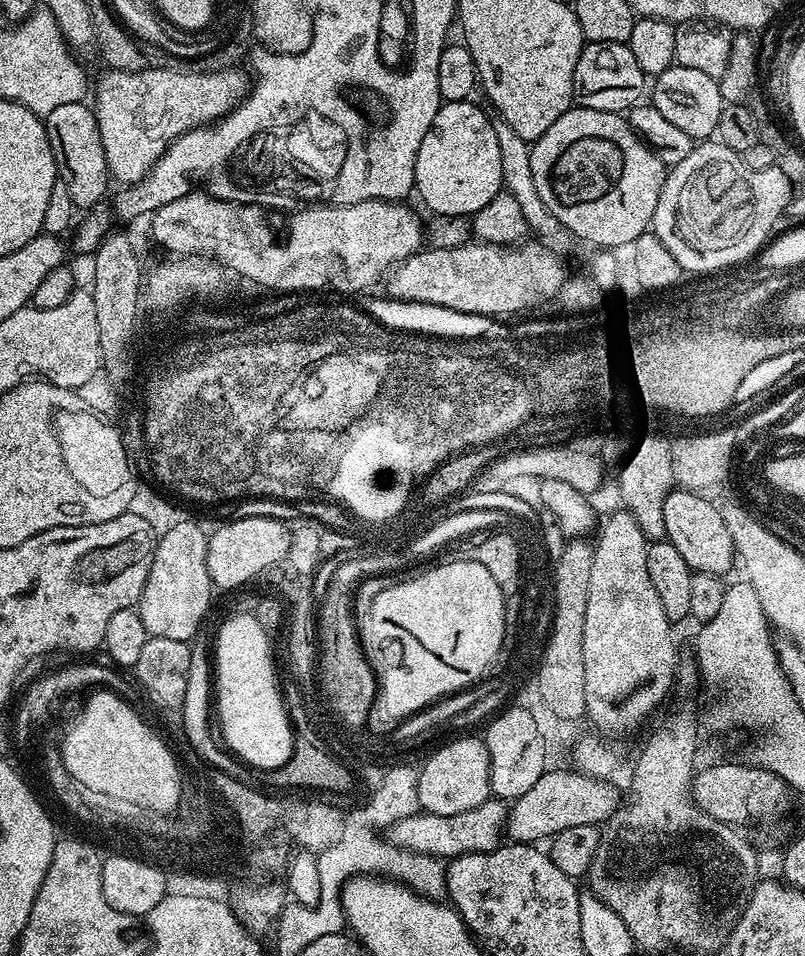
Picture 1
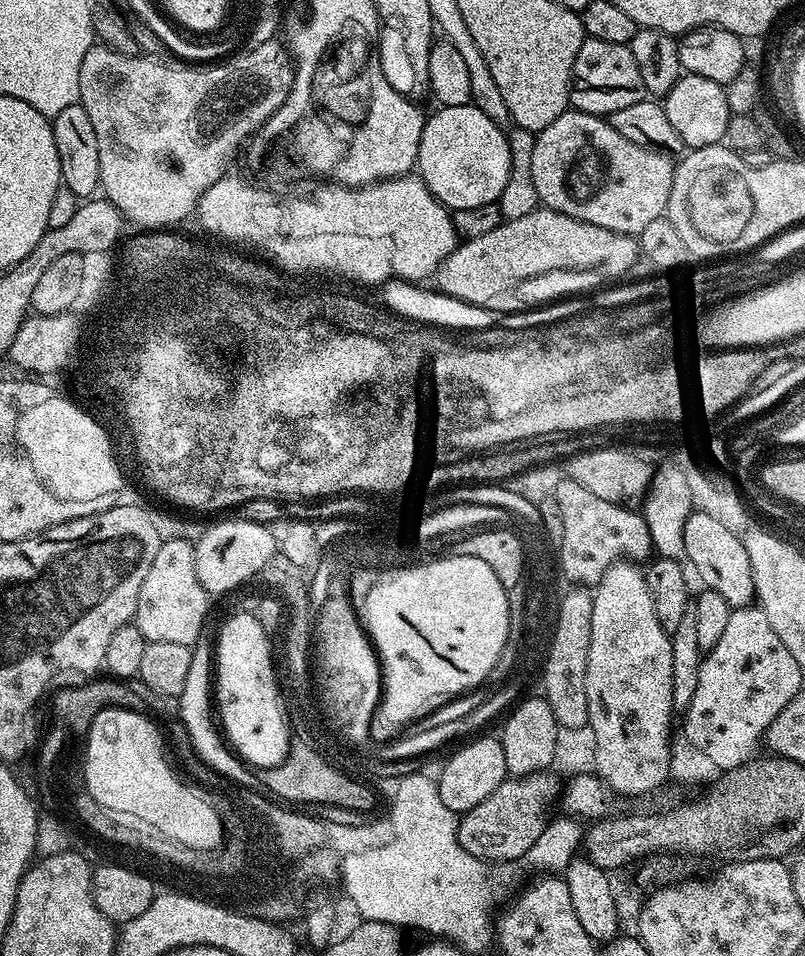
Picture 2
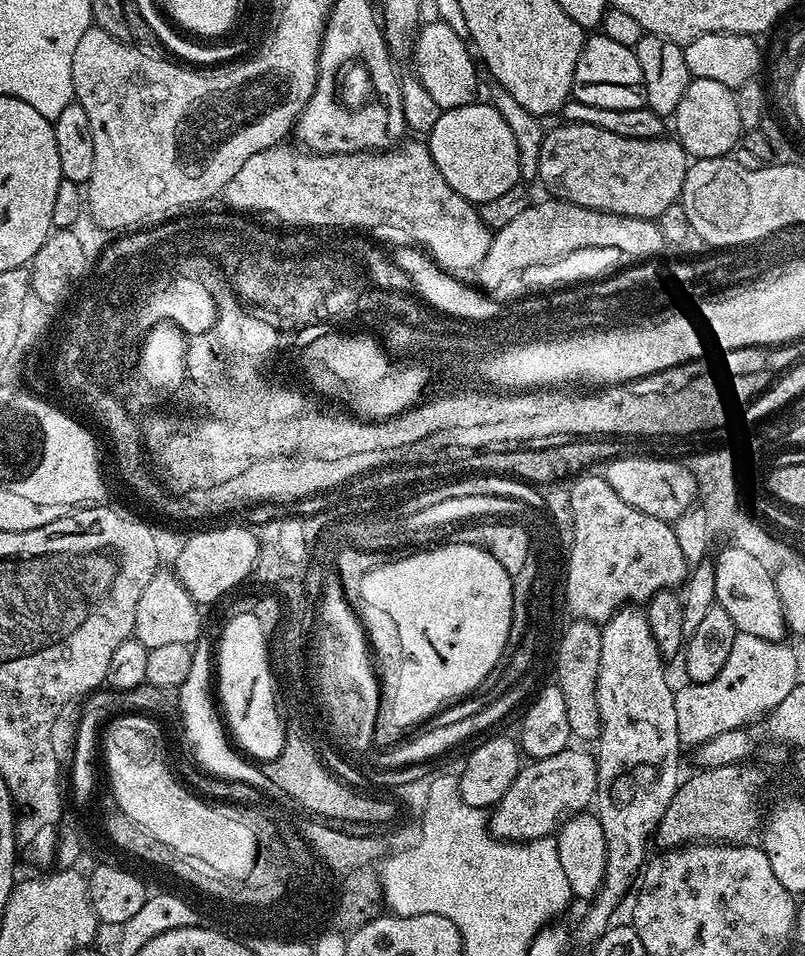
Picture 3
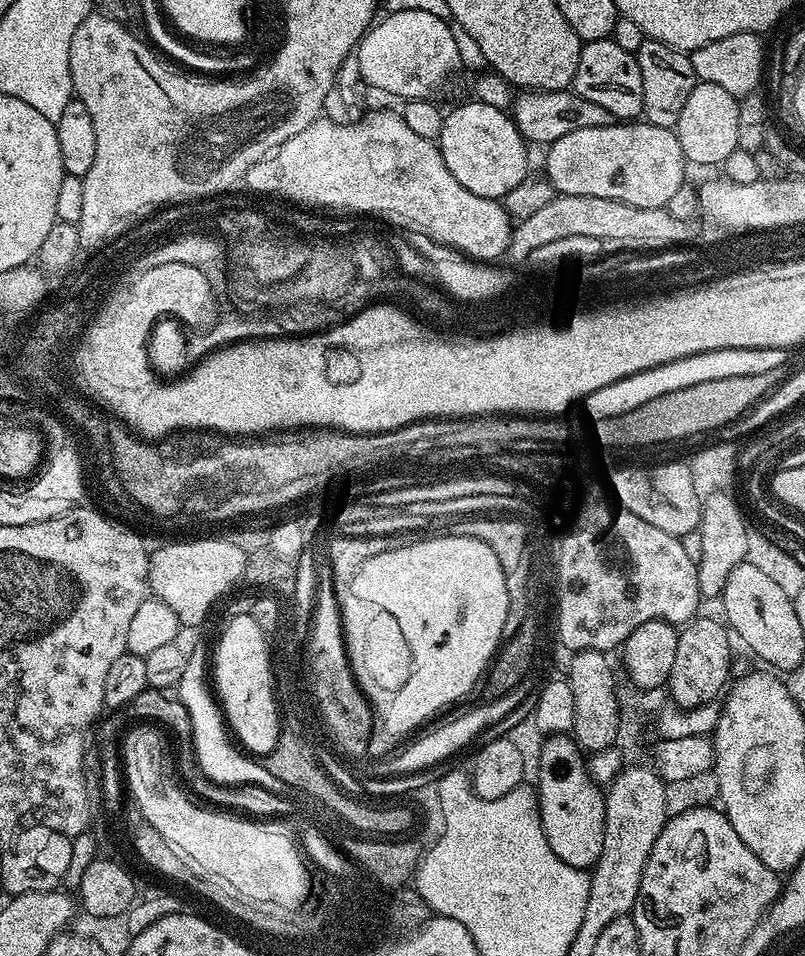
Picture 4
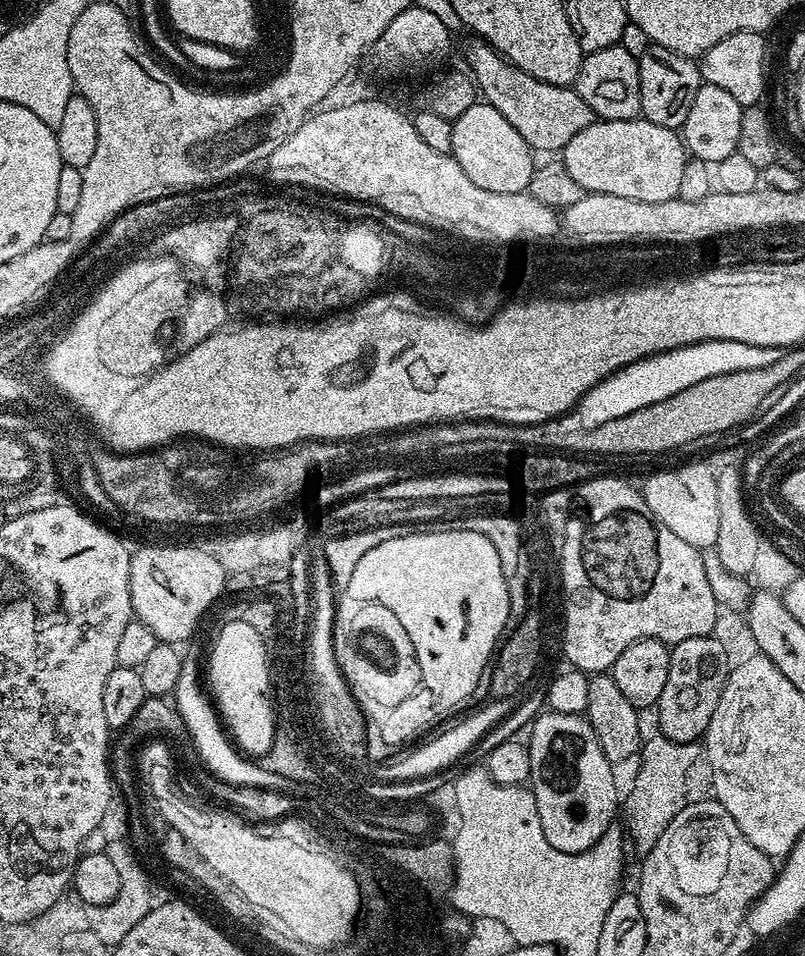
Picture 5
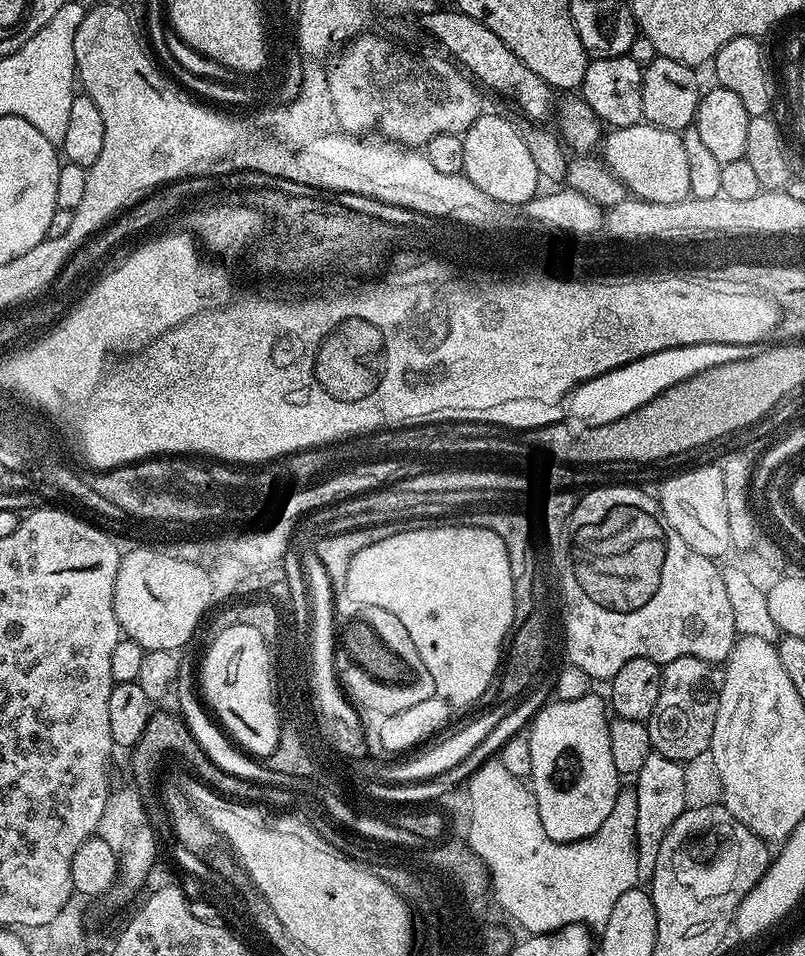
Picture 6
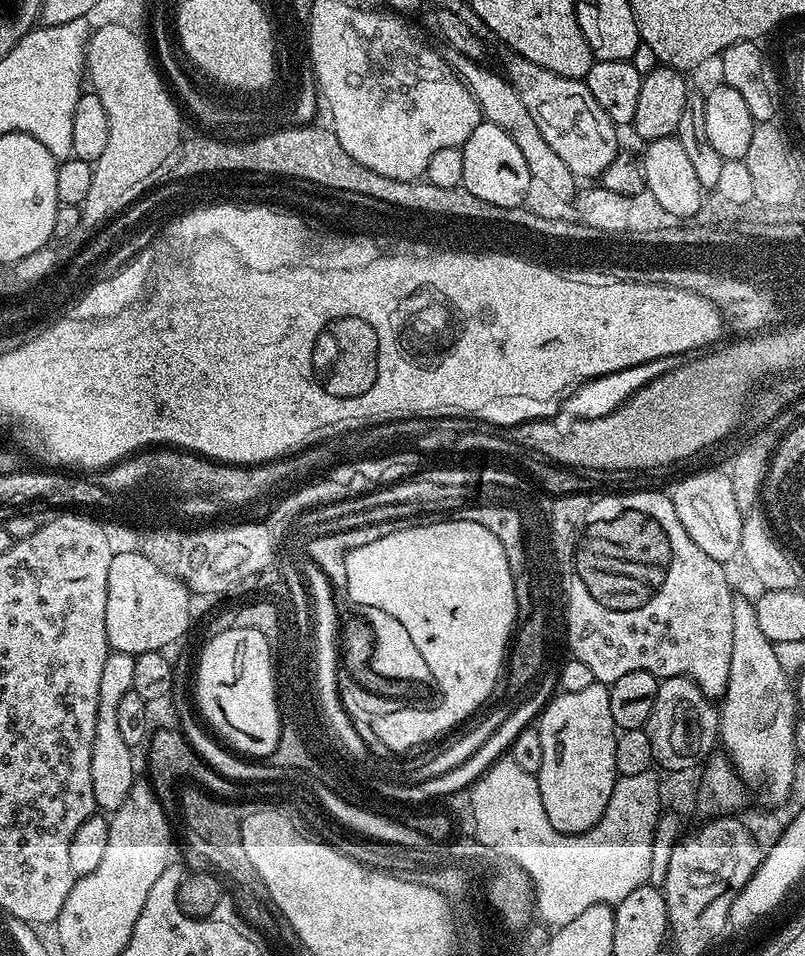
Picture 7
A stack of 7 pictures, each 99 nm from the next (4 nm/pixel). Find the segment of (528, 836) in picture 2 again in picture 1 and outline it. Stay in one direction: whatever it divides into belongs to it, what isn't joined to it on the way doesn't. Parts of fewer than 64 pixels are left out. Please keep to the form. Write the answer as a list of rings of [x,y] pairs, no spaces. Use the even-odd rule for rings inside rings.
[[[489,798],[482,805],[470,811],[462,811],[461,814],[434,815],[417,812],[393,823],[388,830],[388,838],[404,851],[446,860],[452,860],[470,852],[492,852],[501,845],[507,825],[507,809],[507,805],[502,800]]]

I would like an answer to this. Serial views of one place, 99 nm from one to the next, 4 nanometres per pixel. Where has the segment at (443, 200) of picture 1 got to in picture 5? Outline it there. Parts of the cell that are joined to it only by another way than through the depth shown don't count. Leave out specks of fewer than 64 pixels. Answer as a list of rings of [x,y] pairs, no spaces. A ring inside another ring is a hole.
[[[475,102],[456,120],[451,121],[453,128],[453,142],[451,155],[455,156],[458,166],[466,170],[470,182],[482,186],[482,190],[494,190],[498,194],[514,194],[515,192],[525,191],[531,182],[534,171],[534,153],[528,144],[494,110],[494,106],[483,102]]]

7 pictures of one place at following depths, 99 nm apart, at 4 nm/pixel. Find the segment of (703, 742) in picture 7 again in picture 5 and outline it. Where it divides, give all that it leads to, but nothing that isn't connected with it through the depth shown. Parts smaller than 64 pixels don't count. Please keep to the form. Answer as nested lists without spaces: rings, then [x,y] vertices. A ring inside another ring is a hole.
[[[714,635],[686,638],[671,645],[670,674],[662,698],[654,706],[654,713],[660,719],[659,735],[675,745],[699,741],[710,726],[710,718],[714,718],[714,706],[718,706],[718,698],[722,698],[729,671],[726,653]]]

